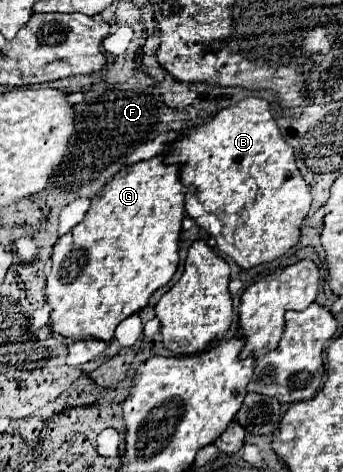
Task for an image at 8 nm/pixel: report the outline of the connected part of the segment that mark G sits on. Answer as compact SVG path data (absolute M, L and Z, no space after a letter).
M164 154L124 166L104 188L92 198L84 220L76 224L54 244L52 270L46 284L46 300L50 304L50 326L68 342L82 338L98 338L110 342L116 326L130 314L142 310L154 290L168 284L178 268L178 244L184 220L184 198L188 188L180 182L180 164L166 164Z

